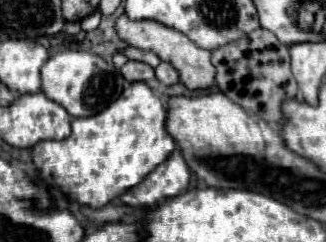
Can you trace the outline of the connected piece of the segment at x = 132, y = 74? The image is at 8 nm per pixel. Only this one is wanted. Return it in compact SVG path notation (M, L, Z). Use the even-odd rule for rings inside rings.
M128 61L120 73L128 79L128 81L144 81L144 83L150 83L154 81L154 69L146 63L140 63L140 61Z

